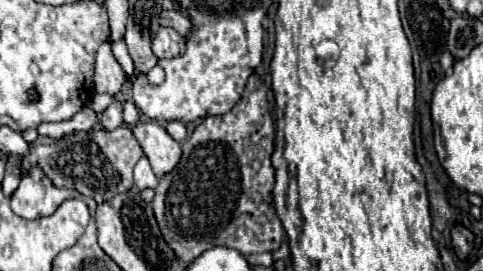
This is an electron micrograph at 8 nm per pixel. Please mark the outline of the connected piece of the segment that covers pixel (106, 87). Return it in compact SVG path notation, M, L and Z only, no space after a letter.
M105 41L97 49L95 57L95 75L93 75L93 85L97 93L109 93L117 95L121 91L121 85L127 81L121 65L111 53L111 45Z

